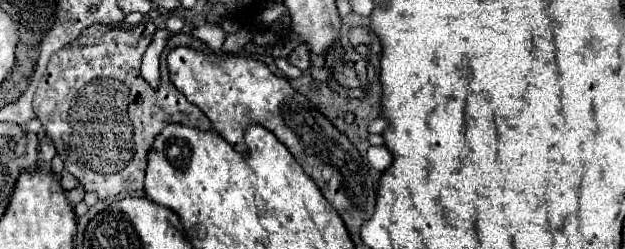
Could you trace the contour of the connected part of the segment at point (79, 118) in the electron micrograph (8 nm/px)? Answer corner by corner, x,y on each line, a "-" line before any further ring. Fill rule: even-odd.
141,21
133,29
109,29
105,25
93,25
87,27
71,45
63,47
61,51
53,53
49,59
49,65
45,69
45,75
39,81
33,109
39,121
43,123
45,131
49,131
49,137
53,139
57,153
63,157
65,169
73,173
85,191
93,191
99,195
99,199
113,199
121,193
141,191
145,169
147,169
147,153
151,151
151,145
161,133
161,127
169,123
181,123
189,127
197,127
201,131
211,131
211,121
205,117
205,113
189,103
185,95
171,83
169,69
167,69
167,53
179,45
197,47
201,51
213,53
211,47
207,47
197,37
177,33
169,39
163,55
161,55
161,87
157,91
151,89
151,85
141,77
141,57
145,49
149,47
155,33
155,25
149,21

